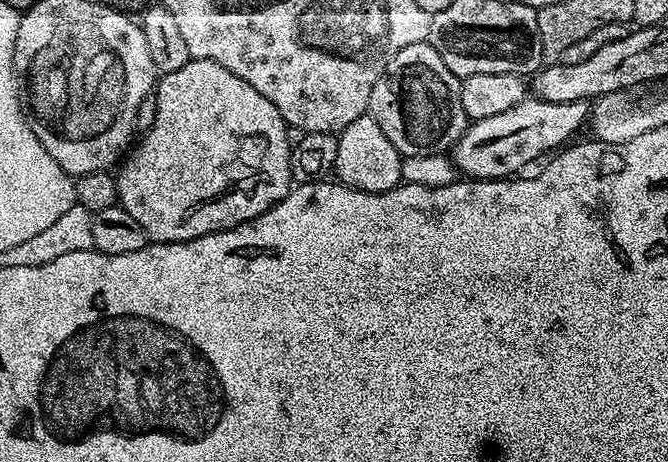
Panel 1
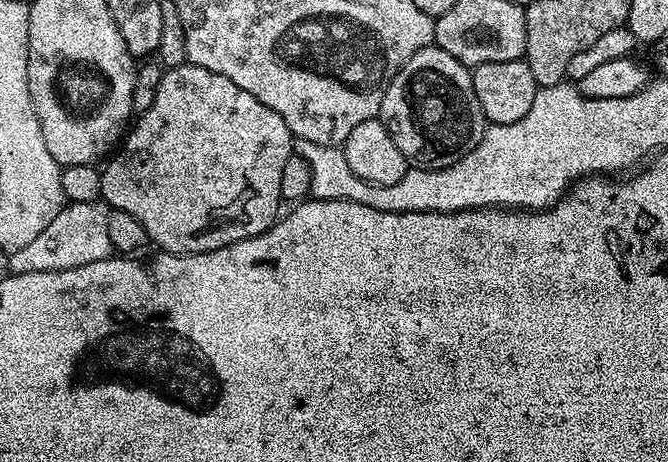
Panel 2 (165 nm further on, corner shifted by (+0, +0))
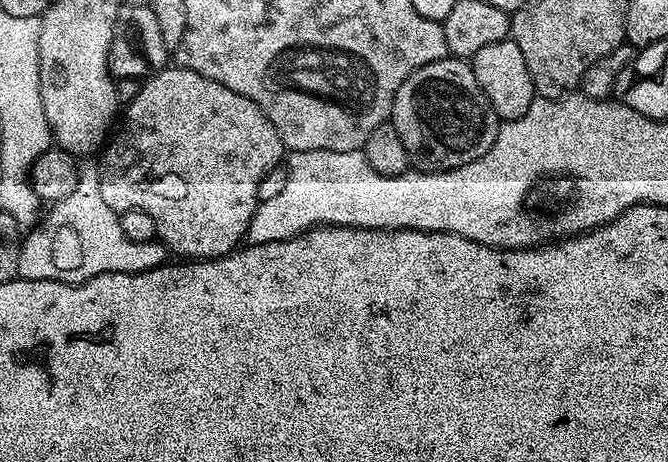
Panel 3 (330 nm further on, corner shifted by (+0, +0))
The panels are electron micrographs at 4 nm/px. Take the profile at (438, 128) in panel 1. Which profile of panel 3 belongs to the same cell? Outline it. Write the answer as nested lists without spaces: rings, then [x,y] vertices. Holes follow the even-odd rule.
[[[445,58],[422,66],[402,82],[394,98],[390,127],[421,169],[447,170],[482,158],[494,146],[498,117],[482,94],[471,63],[464,58]]]

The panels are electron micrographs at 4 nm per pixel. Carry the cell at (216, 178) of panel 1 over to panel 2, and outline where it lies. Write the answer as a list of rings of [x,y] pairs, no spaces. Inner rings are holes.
[[[185,62],[176,68],[165,71],[162,82],[158,82],[158,94],[154,94],[154,102],[150,105],[150,110],[141,112],[135,117],[130,131],[123,137],[122,147],[103,165],[100,174],[102,178],[100,194],[103,203],[109,209],[134,214],[134,218],[138,218],[138,222],[142,222],[149,241],[153,245],[157,244],[160,247],[157,249],[163,250],[165,253],[174,256],[188,256],[192,252],[218,250],[222,246],[230,246],[234,242],[242,242],[246,238],[262,234],[276,223],[282,212],[280,209],[282,207],[280,199],[282,166],[286,166],[288,159],[293,156],[293,139],[292,131],[288,129],[286,122],[282,122],[282,118],[278,118],[278,114],[274,114],[274,110],[270,110],[270,106],[262,106],[262,102],[258,102],[258,98],[254,98],[254,94],[246,94],[246,90],[242,90],[242,86],[234,86],[234,82],[230,82],[230,78],[226,78],[222,74],[214,74],[214,70],[206,70],[202,66],[194,66]]]

